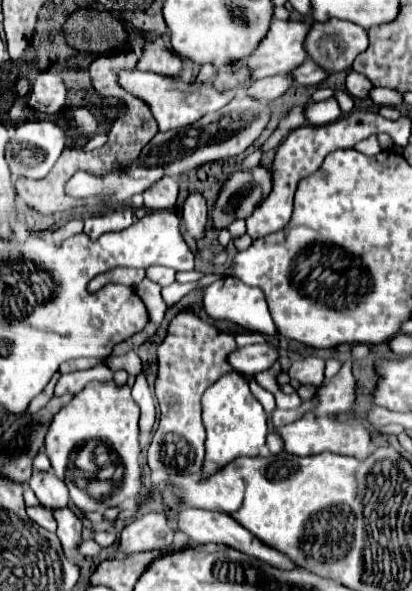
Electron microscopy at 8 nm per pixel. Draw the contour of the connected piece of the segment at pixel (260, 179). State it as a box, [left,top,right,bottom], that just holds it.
[213,167,271,229]

